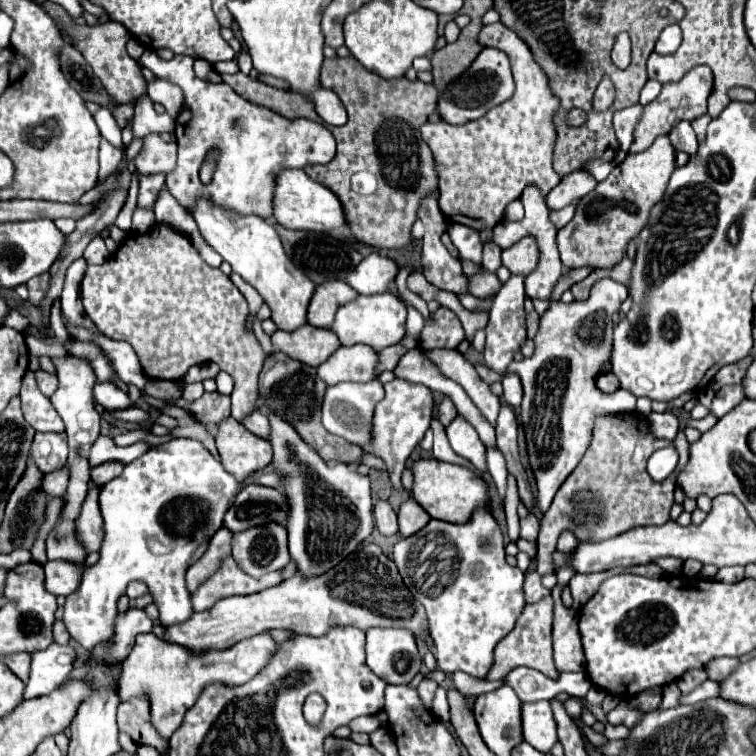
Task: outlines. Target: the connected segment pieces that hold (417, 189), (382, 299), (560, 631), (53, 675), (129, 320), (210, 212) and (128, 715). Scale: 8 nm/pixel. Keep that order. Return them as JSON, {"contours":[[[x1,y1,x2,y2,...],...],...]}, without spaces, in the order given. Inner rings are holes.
{"contours":[[[352,56,324,60,322,86,334,90,340,96,348,112,348,122,344,126,328,126,338,144,336,156,326,165,306,166,304,168,306,174,314,182,330,188,340,198,346,210,346,220,350,224,352,236,358,242,374,248,412,250,414,248,412,224,418,218,422,198,434,194,438,188,438,172,436,172,432,150,420,136,420,126,426,124,428,116,438,110,438,90,432,84,410,82,408,78,382,80,374,72,368,72,364,66,360,66,358,60,354,60],[390,192,392,194,398,192,404,198,404,206,398,208,398,212,392,212]],[[392,292,384,294,372,294,372,296,358,296,356,300,344,304,336,312,336,320,330,326,342,342,342,346,354,346,354,344,368,344,372,348,386,348,392,344,398,344,404,338,404,324,406,324,406,306,404,302,394,296]],[[564,568,556,574,558,584,552,590,554,600,554,626,552,626,552,642,554,642,554,664,558,672,582,672,584,670,584,652,578,634,578,616,574,610,568,610,562,600,560,592,568,584,574,574]],[[50,644,42,652,32,654,32,670,30,680,26,682,24,698,44,696,50,694,54,688,58,688,72,672,76,658,76,650,66,644]],[[154,226,150,232,146,234,130,234,126,238,126,242,118,248,116,254,112,254,104,264,88,264,86,272,84,272,84,278,82,278,82,302,84,302,84,310,88,314,88,318,104,332,104,336,112,338,112,340,128,340,138,358,140,358,140,364,146,372,146,376,150,378,160,378,160,380,182,380,184,374,188,372,190,366,194,364,206,364,206,362,216,362,220,366,220,370,228,372,232,378,234,378,234,390,230,396,231,398,231,416,236,420,244,420,250,412,254,412,256,408,256,400,258,400,258,372,262,368,262,360,264,360,264,350,262,346,258,344,258,340,252,336,252,334,246,334,244,332,244,320,248,316,248,304,246,304,246,298,240,294,240,290,232,284,232,280,220,270,220,268,212,268,208,264,204,264,204,260,200,258,198,250,192,246,190,238,184,236,182,232,176,232,174,228,170,226]],[[200,200,188,212,194,216,204,240,216,248,216,252,232,266,236,274,240,274,250,286,258,290,272,312,274,324,280,330,294,332,306,324,314,282,286,258,276,230,266,220,260,216,238,216,234,212,214,208,208,200]],[[128,700,118,706,118,728,126,732,136,744,156,746,164,752,164,740,158,740,154,728,150,728,150,714,146,708,146,700]]]}

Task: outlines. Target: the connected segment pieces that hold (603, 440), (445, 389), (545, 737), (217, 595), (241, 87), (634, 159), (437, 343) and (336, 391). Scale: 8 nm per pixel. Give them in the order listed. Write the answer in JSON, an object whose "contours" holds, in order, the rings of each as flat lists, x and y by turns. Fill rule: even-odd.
{"contours":[[[638,412,600,416,594,426,590,448,574,472,564,480,542,518,542,530,536,542,538,574,550,574,550,552,554,552,562,530,572,530,578,540,604,540,606,536,618,536,634,526,668,522,670,508,674,504,676,478,688,462,688,446,690,444,684,432,678,432,674,442,654,440,646,428,646,416],[666,446,674,446,680,454,680,460,676,470,666,480,654,482,650,474,646,474,646,462,654,450]],[[420,346,408,350,400,362,396,364,394,368,394,374,396,378,402,378,402,380,408,380,408,382,420,382,428,388,432,388,434,392,442,392,444,396,448,396,458,414,462,414,478,432,480,440,488,446,488,444,494,444,496,442,496,436,494,436,494,428,488,424,488,420,480,414,478,408,474,408,474,402,466,396,466,392,450,378,446,378,438,368,434,368,430,364,430,360,422,354,424,350]],[[548,700,522,704,522,728,524,740,540,752,550,752,558,742,558,724,554,722]],[[226,558,222,568,212,574,194,594,192,594,192,606,196,612,212,608,218,600,238,594,254,594,260,590,266,590,268,586,276,586,282,582,282,570,270,572,262,578,252,578,246,572,242,572,232,558]],[[242,72,222,74,222,82,232,86,232,90,238,92,244,100,250,100,252,104,258,104,262,108,270,108,284,118,310,118,318,122,314,108,310,108,310,104,306,104,302,96,294,96,294,92,266,86,258,80,252,80,250,76,244,76]],[[658,136,654,146,642,154,630,154,622,164,610,172,590,194,586,194,574,212,572,222,560,230,558,248,560,260,566,270,576,268,614,268,622,262,626,246,646,226,650,210,666,192,668,180,676,170,676,150,668,136]],[[438,308,436,314,432,314,432,322,424,324,424,330,420,334,420,346,424,350,434,348,456,348,464,340,464,330,454,312,448,308]],[[372,380,366,384,356,382,342,382,330,386,324,396,322,404,322,424,328,432,346,438,356,446,366,446,372,438,372,420,374,420,374,406,378,400,384,398,384,386,380,380]]]}

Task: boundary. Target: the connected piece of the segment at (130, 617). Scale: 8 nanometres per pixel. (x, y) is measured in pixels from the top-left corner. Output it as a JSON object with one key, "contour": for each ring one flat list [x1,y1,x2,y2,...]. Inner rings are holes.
{"contour":[[128,610,126,614,118,614,112,636,114,646,104,660,114,660,114,656,126,656,126,652,130,652,130,644,134,644,134,636,140,632,152,632,152,620,144,614,144,610]]}

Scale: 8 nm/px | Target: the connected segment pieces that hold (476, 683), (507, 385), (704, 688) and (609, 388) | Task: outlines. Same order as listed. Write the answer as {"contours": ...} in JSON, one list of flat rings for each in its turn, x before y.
{"contours":[[[461,671,453,673,452,679,456,689,465,696,479,696,502,686,502,680,484,682]],[[506,372,506,374,502,376,502,386,504,386,504,398,506,398,506,402,508,402,510,406,514,406,514,408,520,408,524,390,522,390,522,382,518,380,518,374]],[[706,680,690,694,682,694,682,704,696,704,696,702,702,702,714,696,720,696,720,684,714,680]],[[612,372,600,374,600,376,596,378,596,386,598,386,602,392,614,392,614,390,620,388,620,384,618,384,618,380,614,380,614,374,612,374]]]}

